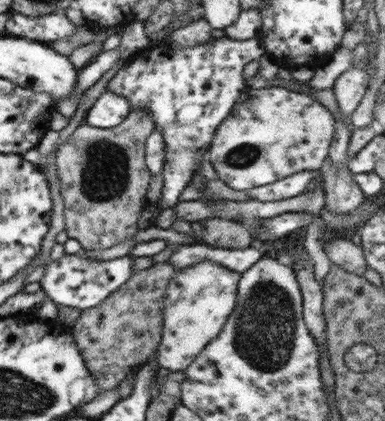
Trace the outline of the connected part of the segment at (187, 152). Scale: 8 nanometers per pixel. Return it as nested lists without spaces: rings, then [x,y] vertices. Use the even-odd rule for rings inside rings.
[[[223,37],[209,42],[202,42],[181,49],[173,49],[164,40],[150,40],[147,48],[133,55],[128,62],[107,83],[106,91],[113,91],[129,99],[131,109],[143,109],[151,113],[156,128],[164,138],[165,160],[163,165],[163,192],[159,200],[161,211],[179,203],[179,196],[191,183],[195,173],[199,172],[202,162],[208,159],[215,131],[228,117],[235,102],[247,88],[243,78],[245,65],[260,59],[266,53],[262,41],[257,37],[245,41]]]

